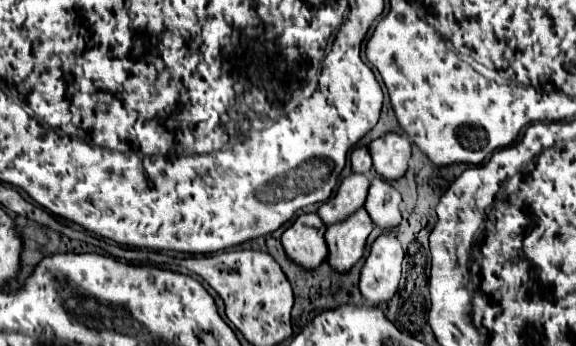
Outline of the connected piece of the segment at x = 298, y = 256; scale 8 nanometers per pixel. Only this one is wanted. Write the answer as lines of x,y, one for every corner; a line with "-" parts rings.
317,212
301,214
281,236
281,242
297,264
307,268
319,266
327,258
327,242
325,242
327,226
319,218

